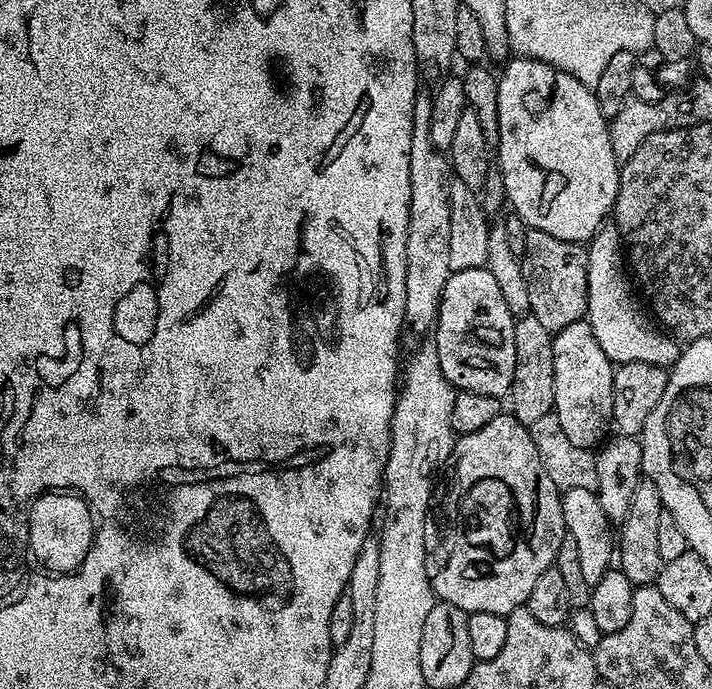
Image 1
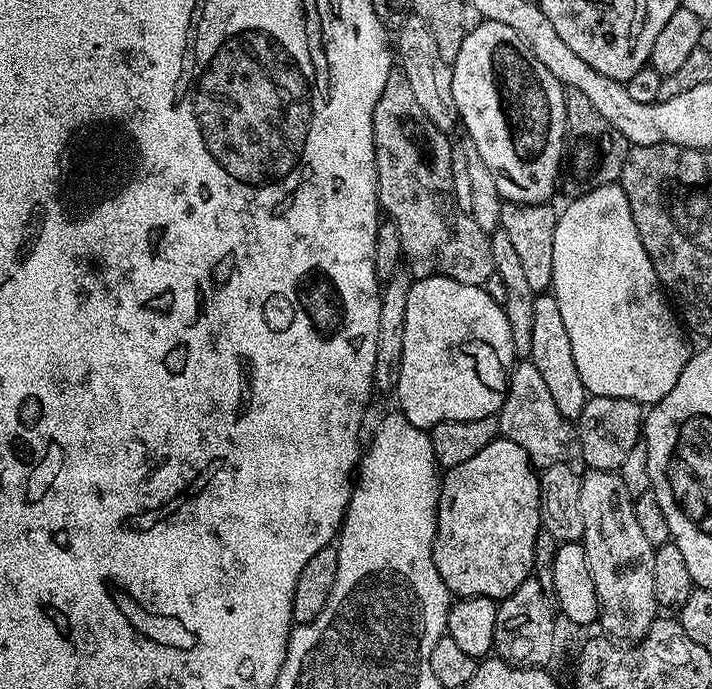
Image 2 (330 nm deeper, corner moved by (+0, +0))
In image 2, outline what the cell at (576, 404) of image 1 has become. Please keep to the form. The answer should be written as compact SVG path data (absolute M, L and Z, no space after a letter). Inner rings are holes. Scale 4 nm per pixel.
M537 295L534 302L534 331L530 341L532 351L530 362L538 366L538 374L550 389L550 395L558 405L558 410L567 419L579 421L582 410L586 406L589 394L586 386L582 386L582 378L578 375L578 366L574 366L574 350L570 346L570 337L566 334L566 326L562 322L562 310L558 310L555 295Z

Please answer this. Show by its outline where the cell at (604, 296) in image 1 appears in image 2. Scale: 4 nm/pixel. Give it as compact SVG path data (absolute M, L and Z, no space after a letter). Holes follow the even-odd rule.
M619 182L581 192L584 193L577 200L570 201L564 212L562 208L556 218L551 286L574 350L574 366L578 366L582 386L586 386L589 396L626 398L641 406L657 404L674 390L688 361L690 347L684 337L685 329L669 297L660 287L660 279L646 254L646 246L642 246L642 238L638 238L638 226L634 226L630 202Z

